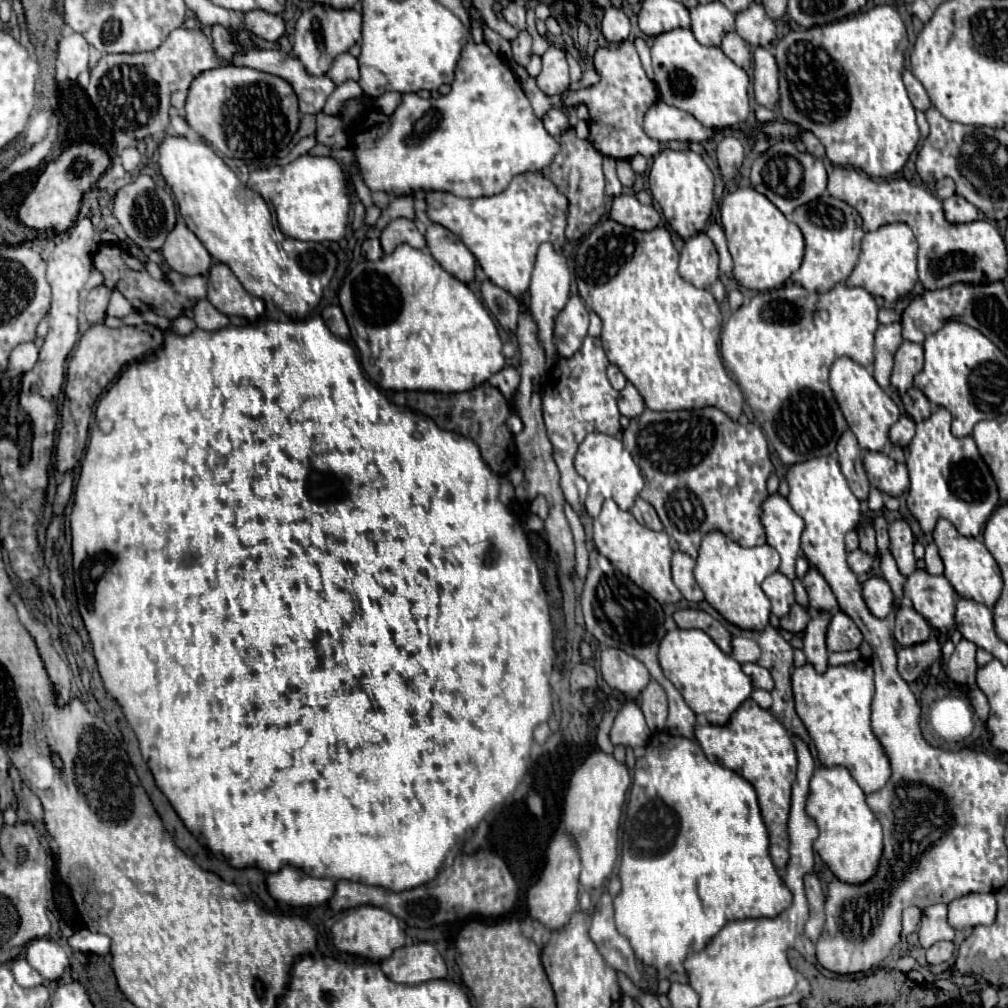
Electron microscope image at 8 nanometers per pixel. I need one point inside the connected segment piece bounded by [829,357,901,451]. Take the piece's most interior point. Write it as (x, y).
(869, 411)

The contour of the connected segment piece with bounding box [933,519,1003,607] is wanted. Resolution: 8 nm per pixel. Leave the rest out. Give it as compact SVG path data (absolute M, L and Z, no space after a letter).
M947 519L937 521L935 531L933 531L933 541L939 547L939 555L945 565L943 575L949 579L953 589L961 597L969 597L969 599L975 599L977 603L993 607L1001 595L1003 581L1001 581L1001 571L999 571L993 555L985 549L985 545L975 537L965 537L961 533L957 533L957 529Z

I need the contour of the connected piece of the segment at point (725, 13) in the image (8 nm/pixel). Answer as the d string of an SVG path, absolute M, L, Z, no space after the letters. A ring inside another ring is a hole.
M711 1L691 9L691 31L701 45L719 47L723 35L729 33L733 25L735 15L719 1Z

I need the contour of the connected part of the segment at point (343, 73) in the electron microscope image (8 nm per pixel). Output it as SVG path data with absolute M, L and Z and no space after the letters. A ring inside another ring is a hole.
M343 53L339 57L333 59L329 71L325 73L329 79L333 79L335 85L341 85L349 79L359 79L359 67L357 67L357 59L351 53Z

